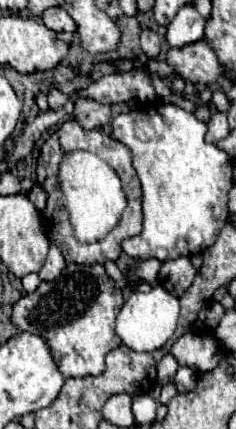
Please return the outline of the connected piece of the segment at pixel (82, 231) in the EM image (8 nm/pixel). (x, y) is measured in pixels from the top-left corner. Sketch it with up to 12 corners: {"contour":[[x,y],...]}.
{"contour":[[89,151],[59,167],[75,237],[95,243],[127,201],[117,173]]}

